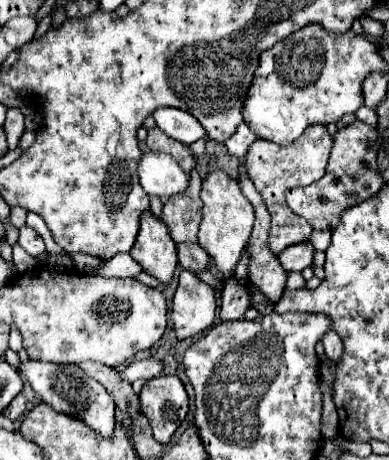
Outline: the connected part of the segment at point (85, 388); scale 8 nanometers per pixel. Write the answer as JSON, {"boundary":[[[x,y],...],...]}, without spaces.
{"boundary":[[[22,362],[18,368],[22,380],[30,382],[32,390],[38,394],[38,398],[52,406],[52,410],[60,412],[60,414],[68,414],[74,416],[78,420],[84,420],[84,424],[88,424],[94,432],[102,434],[104,438],[112,438],[114,432],[114,398],[106,392],[106,388],[92,380],[90,376],[86,376],[86,372],[82,368],[78,368],[76,364],[52,364],[52,362]]]}

